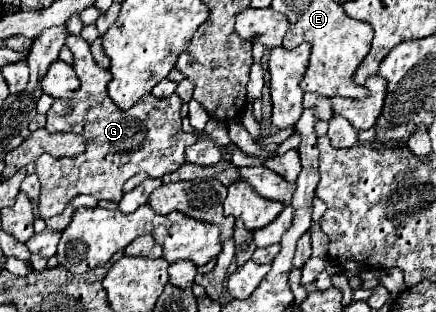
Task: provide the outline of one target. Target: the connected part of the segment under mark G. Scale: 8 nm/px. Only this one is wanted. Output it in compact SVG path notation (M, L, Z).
M69 36L67 38L67 46L71 48L73 56L75 56L75 72L77 78L81 82L81 88L77 92L75 98L71 100L55 100L51 110L47 112L47 130L49 132L75 132L75 134L83 134L87 138L87 152L83 156L75 156L75 158L55 158L55 156L41 156L37 160L37 170L35 174L41 180L41 196L39 196L39 216L41 218L51 218L61 214L67 204L79 196L79 194L91 194L97 200L113 200L119 202L121 200L121 188L125 184L127 178L131 178L137 172L147 172L151 178L163 178L165 174L175 172L185 158L185 148L195 144L199 140L197 134L185 134L181 130L181 100L177 94L169 96L169 98L157 98L153 94L147 94L139 100L139 104L135 104L129 110L121 110L119 106L115 106L107 93L107 85L112 79L112 75L108 69L99 68L91 56L89 44L79 38L79 36Z

